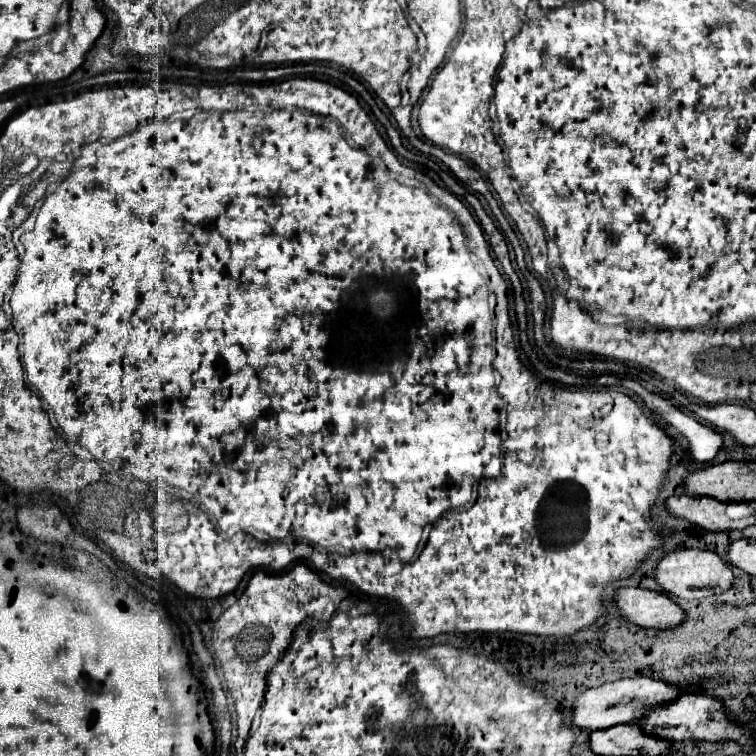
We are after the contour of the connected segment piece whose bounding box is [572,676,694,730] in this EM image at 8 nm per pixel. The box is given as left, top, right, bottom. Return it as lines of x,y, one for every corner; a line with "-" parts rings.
638,676
638,678
624,678
616,682
602,684
598,688
588,688
582,692
576,702
572,704
572,722
580,730
604,730
612,728
616,724
630,724
638,720
648,708
656,704
664,704
680,696
680,692
692,692
694,688
674,688
670,684
664,684
660,680
648,678
648,676

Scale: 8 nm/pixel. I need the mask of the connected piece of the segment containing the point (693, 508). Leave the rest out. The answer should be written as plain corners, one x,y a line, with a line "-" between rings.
670,496
664,506
674,518
688,520
690,524
696,524
708,532
736,528
736,522
726,516
726,504
708,496

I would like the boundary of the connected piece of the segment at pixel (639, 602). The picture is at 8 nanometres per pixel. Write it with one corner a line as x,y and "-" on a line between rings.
618,588
614,606
632,624
642,628
674,628
682,622
684,612
666,594
642,588

